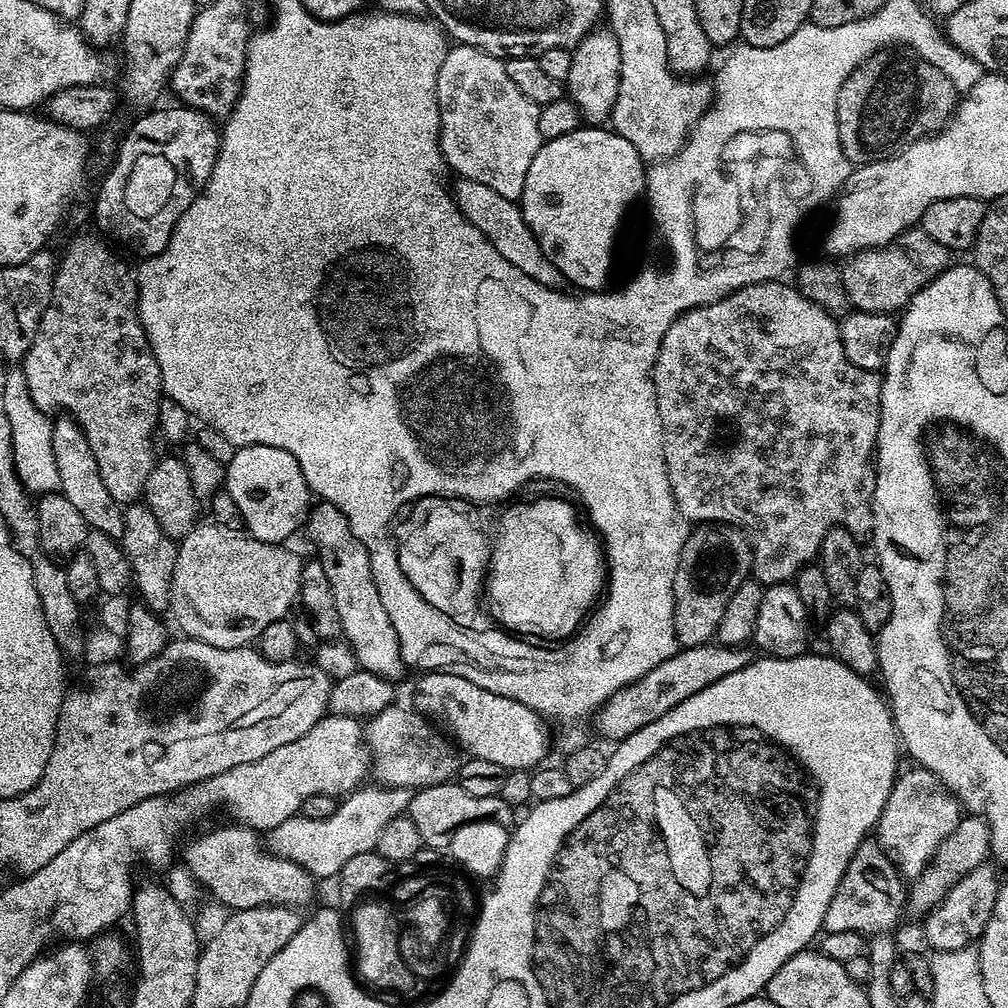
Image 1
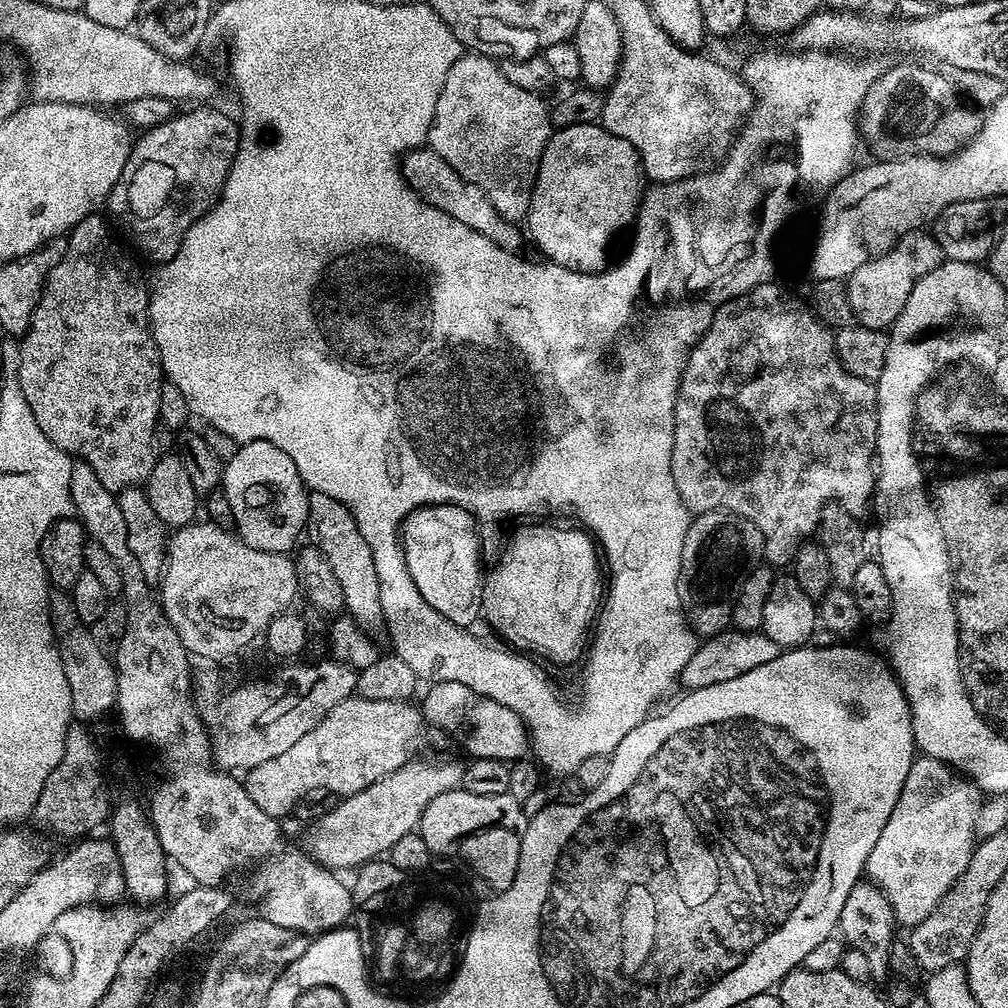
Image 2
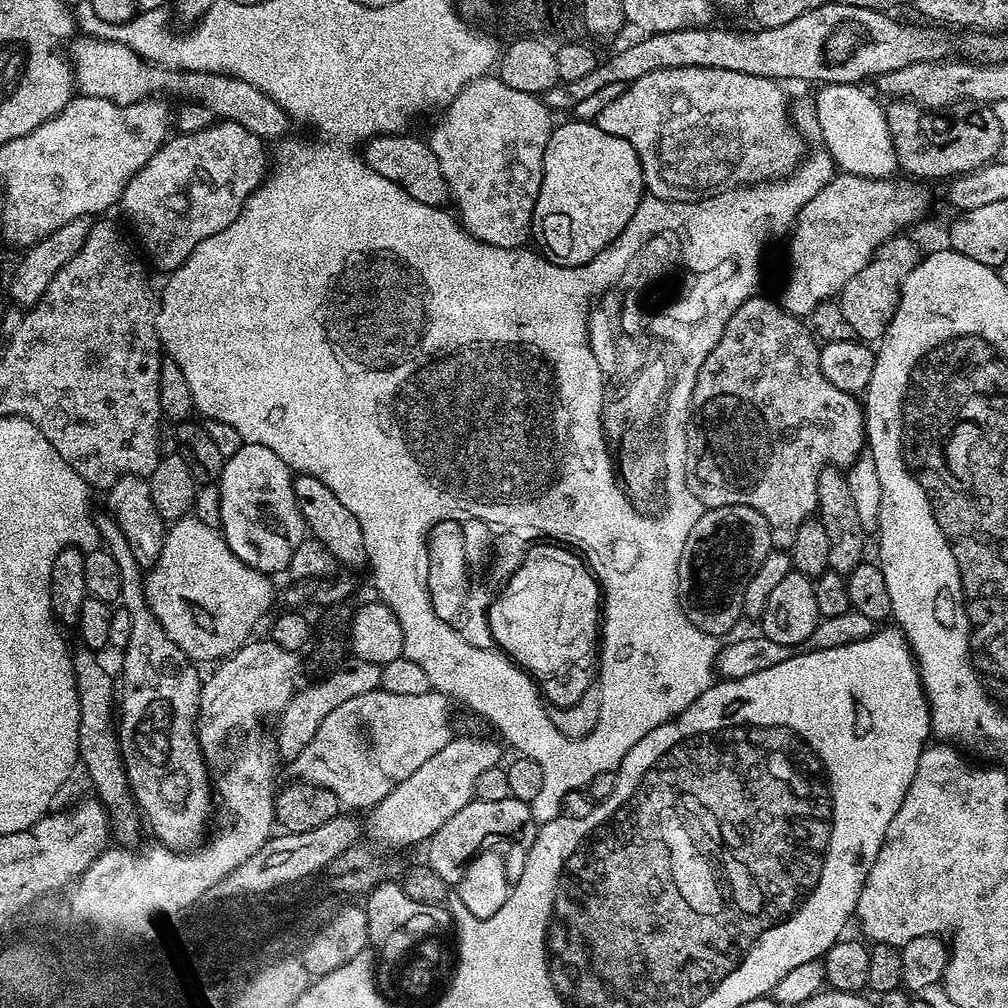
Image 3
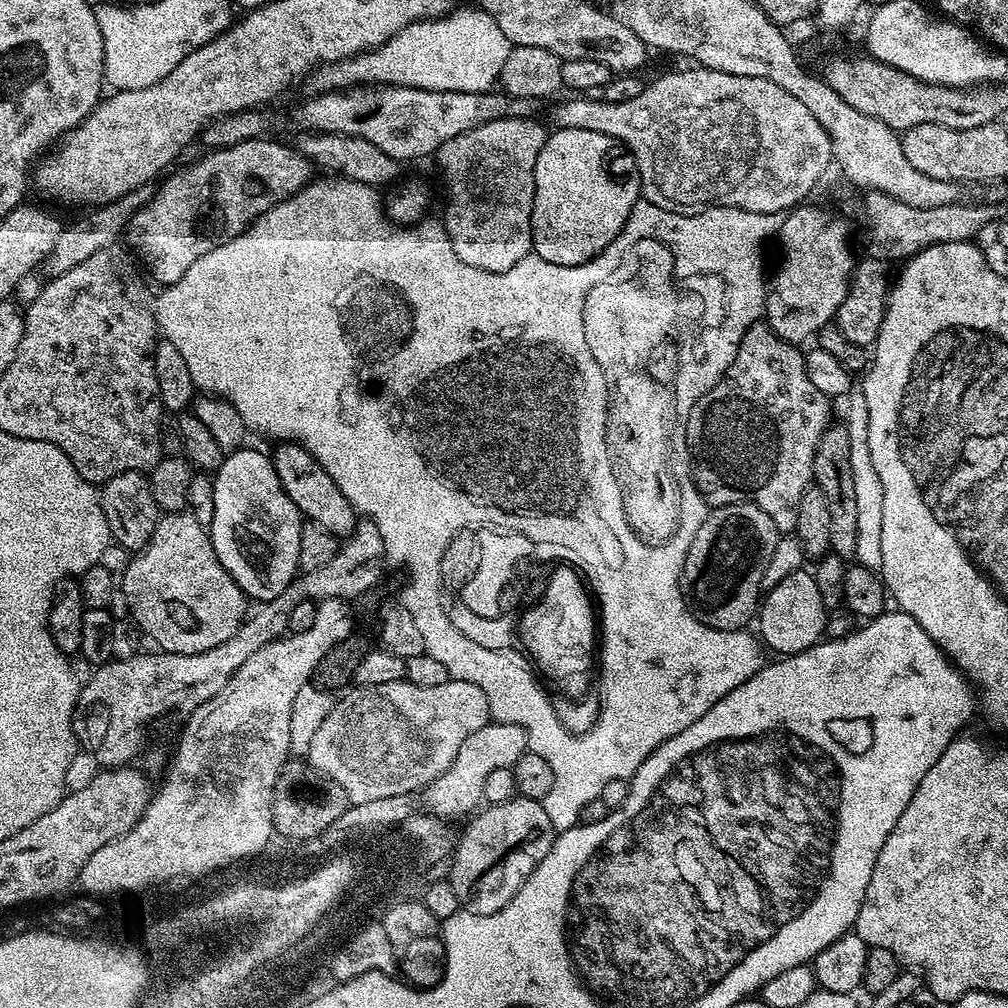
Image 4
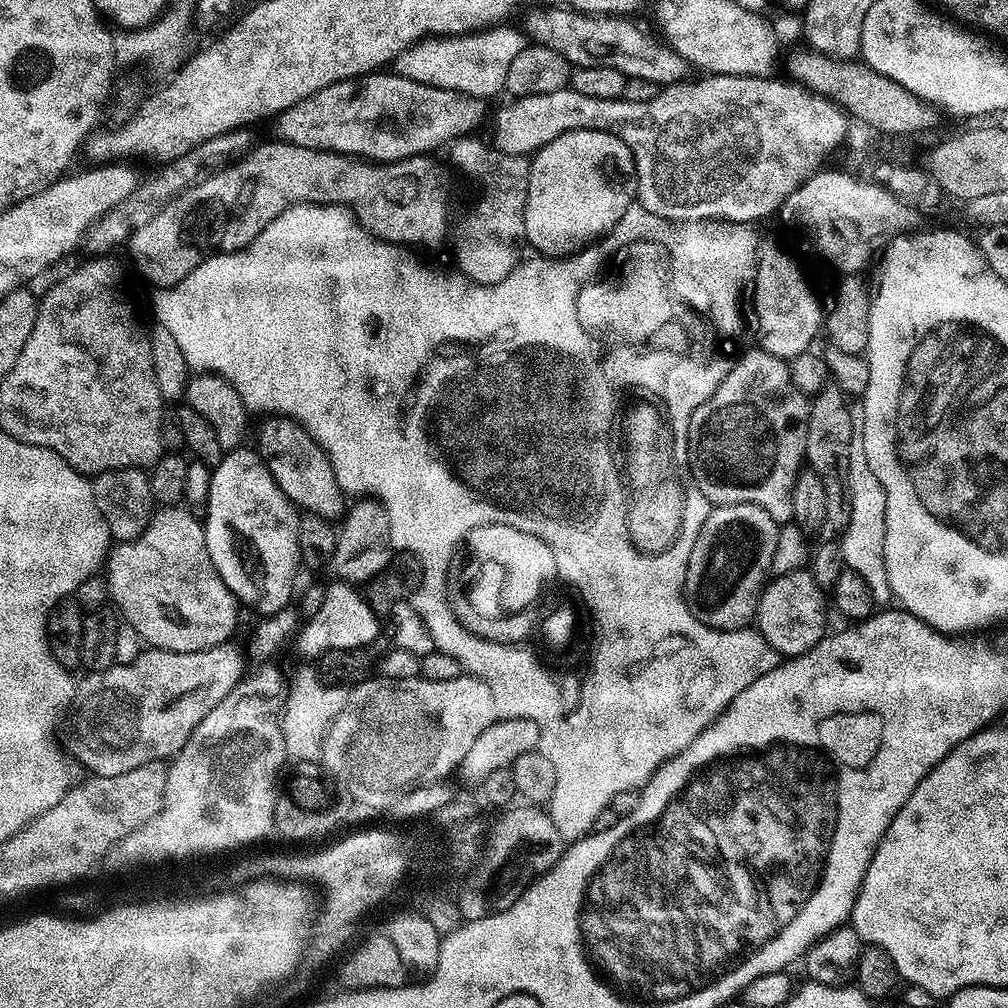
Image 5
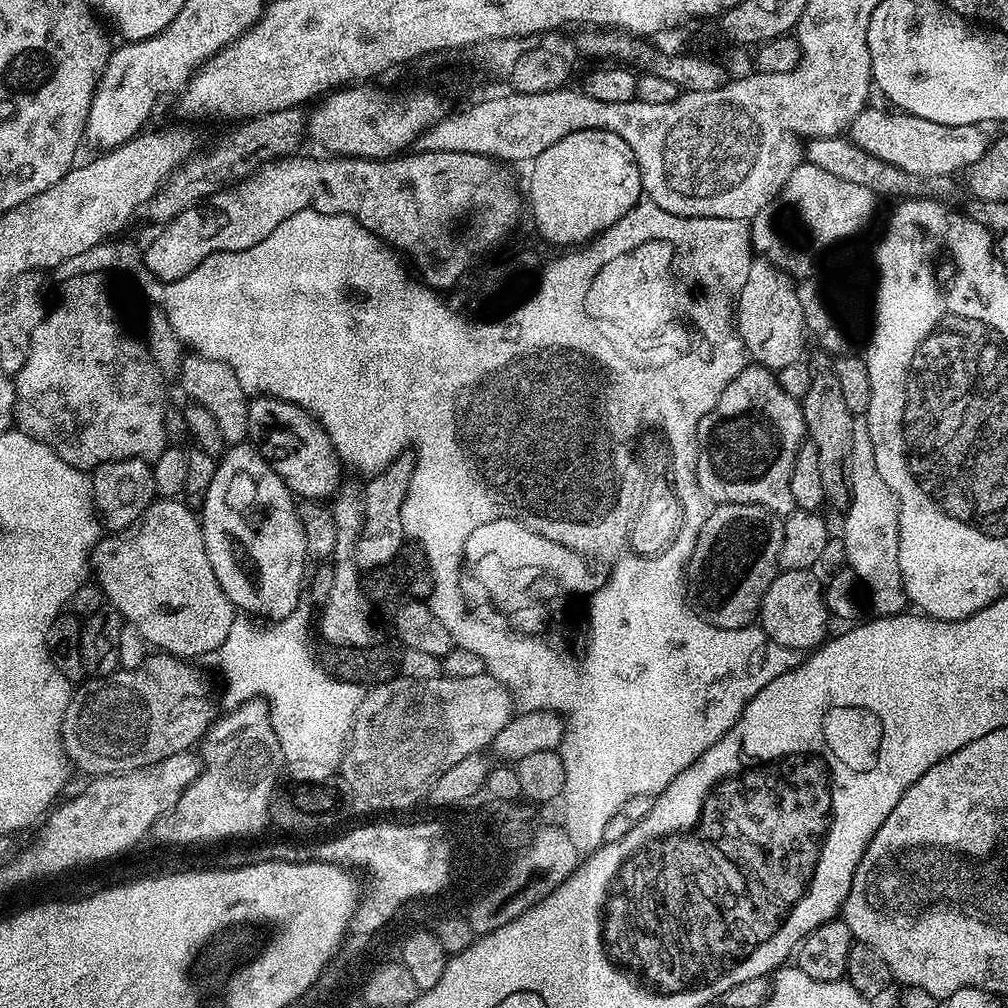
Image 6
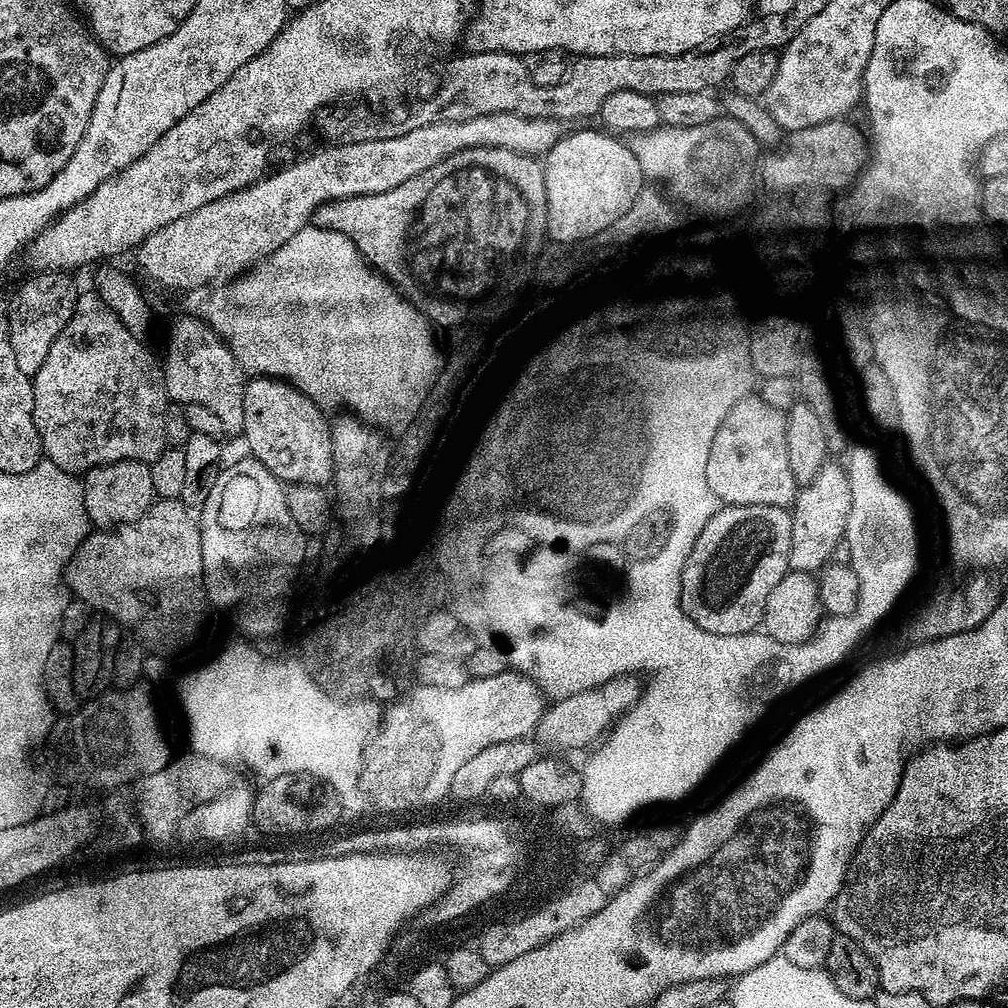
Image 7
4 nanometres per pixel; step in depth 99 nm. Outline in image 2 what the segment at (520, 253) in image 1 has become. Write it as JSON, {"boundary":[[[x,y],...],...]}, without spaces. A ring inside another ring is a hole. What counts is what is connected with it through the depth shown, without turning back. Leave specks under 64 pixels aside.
{"boundary":[[[421,146],[413,148],[404,154],[400,162],[400,169],[414,191],[419,194],[428,205],[442,210],[455,221],[472,230],[477,230],[483,237],[494,242],[495,245],[508,252],[520,250],[523,233],[513,221],[502,218],[497,208],[490,202],[488,195],[480,187],[474,186],[473,183],[466,182],[452,166],[445,162],[436,151],[430,146]]]}

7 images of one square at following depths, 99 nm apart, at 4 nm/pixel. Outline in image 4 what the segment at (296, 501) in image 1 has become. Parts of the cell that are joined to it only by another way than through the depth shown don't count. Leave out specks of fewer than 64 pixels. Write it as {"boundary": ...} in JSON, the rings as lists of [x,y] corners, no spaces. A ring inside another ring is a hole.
{"boundary":[[[245,446],[236,452],[225,455],[222,466],[214,473],[214,518],[210,535],[216,551],[218,562],[238,582],[249,601],[267,602],[278,598],[282,590],[292,583],[298,575],[298,538],[302,517],[298,506],[290,502],[286,490],[282,490],[282,482],[272,465],[271,455],[266,451]]]}

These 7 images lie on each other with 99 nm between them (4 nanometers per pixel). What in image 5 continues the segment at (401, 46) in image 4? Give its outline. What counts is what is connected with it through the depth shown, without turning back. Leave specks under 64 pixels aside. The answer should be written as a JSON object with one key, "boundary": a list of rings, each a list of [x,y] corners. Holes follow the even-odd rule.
{"boundary":[[[512,26],[486,28],[466,36],[442,36],[420,41],[394,62],[397,73],[414,82],[454,88],[466,95],[489,98],[505,91],[510,62],[525,48],[525,33]]]}

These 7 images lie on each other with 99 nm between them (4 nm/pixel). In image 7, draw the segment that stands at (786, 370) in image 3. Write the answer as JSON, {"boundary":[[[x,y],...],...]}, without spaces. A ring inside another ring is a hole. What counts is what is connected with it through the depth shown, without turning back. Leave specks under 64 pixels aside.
{"boundary":[[[745,398],[737,402],[734,410],[718,426],[710,442],[710,458],[706,458],[706,486],[714,493],[721,505],[737,504],[740,508],[784,508],[796,500],[798,486],[786,466],[786,438],[784,421],[775,407],[759,399]]]}

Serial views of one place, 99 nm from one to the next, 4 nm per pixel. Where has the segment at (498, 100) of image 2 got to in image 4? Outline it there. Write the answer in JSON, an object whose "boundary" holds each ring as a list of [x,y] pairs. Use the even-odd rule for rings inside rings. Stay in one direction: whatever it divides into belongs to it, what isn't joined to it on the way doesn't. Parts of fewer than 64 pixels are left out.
{"boundary":[[[506,117],[498,121],[491,121],[486,125],[480,125],[476,129],[467,130],[465,133],[458,134],[457,137],[450,138],[434,153],[434,160],[440,163],[440,168],[444,171],[444,188],[448,191],[448,201],[444,204],[444,217],[442,217],[444,229],[454,246],[454,254],[458,254],[458,258],[462,258],[462,262],[466,262],[470,266],[478,266],[478,270],[505,272],[510,270],[510,266],[514,266],[514,262],[518,262],[523,256],[532,252],[532,207],[536,189],[532,171],[546,139],[546,131],[544,132],[543,126],[536,123],[540,122],[522,117]]]}

